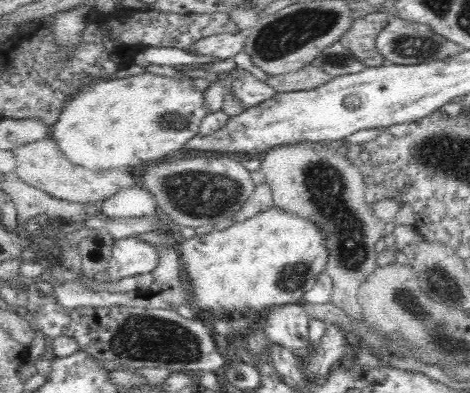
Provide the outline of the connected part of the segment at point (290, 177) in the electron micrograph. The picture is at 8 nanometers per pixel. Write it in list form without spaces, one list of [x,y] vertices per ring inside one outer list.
[[[298,141],[291,145],[269,148],[262,156],[261,171],[273,196],[273,205],[284,208],[298,217],[314,221],[328,247],[326,272],[333,280],[330,302],[339,306],[351,320],[361,318],[362,307],[358,302],[361,284],[377,267],[376,242],[392,234],[394,220],[386,223],[372,212],[365,199],[363,176],[346,155],[340,154],[328,142]]]

